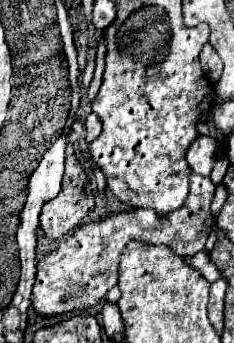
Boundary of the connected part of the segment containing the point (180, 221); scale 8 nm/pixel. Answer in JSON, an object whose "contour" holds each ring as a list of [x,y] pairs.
{"contour":[[[191,174],[189,184],[185,204],[167,216],[159,216],[151,208],[135,212],[111,212],[101,220],[77,226],[67,236],[57,240],[57,248],[39,258],[37,280],[33,286],[33,308],[43,316],[71,316],[71,312],[83,312],[97,304],[101,298],[105,298],[109,288],[117,284],[119,256],[129,240],[163,244],[179,256],[195,256],[199,250],[203,250],[215,218],[211,212],[215,184],[211,178],[199,174]]]}

